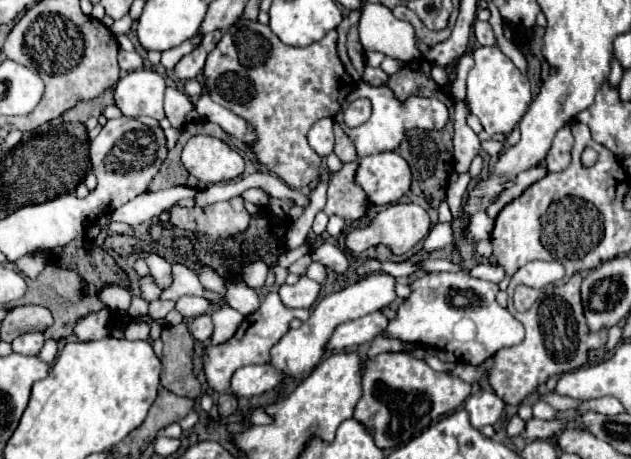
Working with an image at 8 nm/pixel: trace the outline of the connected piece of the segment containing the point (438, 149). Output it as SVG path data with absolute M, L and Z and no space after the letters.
M452 120L442 130L410 130L406 132L402 144L396 152L410 164L412 168L412 188L400 202L412 202L422 206L428 214L432 224L438 224L438 206L446 196L448 178L454 170L454 148L452 148Z

